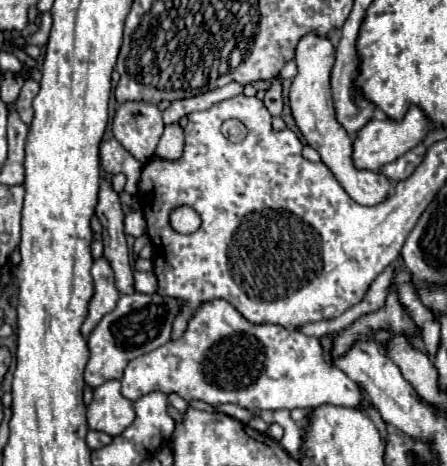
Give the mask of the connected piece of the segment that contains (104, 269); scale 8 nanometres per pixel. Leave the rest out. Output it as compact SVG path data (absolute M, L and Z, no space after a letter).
M98 258L92 264L92 278L94 278L94 296L88 304L88 318L84 320L80 332L88 336L94 326L102 320L104 314L112 312L116 308L116 302L120 298L116 286L114 286L114 272L110 268L110 262L106 258Z

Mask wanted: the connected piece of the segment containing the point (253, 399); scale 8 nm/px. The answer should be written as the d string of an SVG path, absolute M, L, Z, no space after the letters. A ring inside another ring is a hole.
M214 298L212 302L204 302L196 312L194 316L188 320L188 328L184 330L182 338L178 340L168 340L164 346L152 350L150 354L144 354L136 360L132 360L124 372L124 378L122 378L122 394L128 398L128 400L138 400L142 398L144 394L152 392L152 390L160 390L164 394L170 394L170 392L176 392L180 394L184 400L204 400L208 404L228 404L228 402L234 402L242 408L248 408L248 410L278 410L278 408L286 408L286 410L292 410L292 408L316 408L316 406L322 406L322 404L334 404L334 406L354 406L358 408L360 402L362 402L362 390L356 382L352 382L342 370L338 370L336 366L328 364L328 360L324 358L324 350L318 342L318 338L312 338L312 336L304 336L296 330L284 330L284 326L276 326L276 324L264 324L264 326L256 326L252 322L248 322L230 302L224 302L222 298Z

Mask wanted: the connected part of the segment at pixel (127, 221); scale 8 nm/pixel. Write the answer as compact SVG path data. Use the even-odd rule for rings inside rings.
M134 210L134 212L130 212L130 214L124 216L124 232L130 234L130 236L134 236L134 238L146 232L146 220L144 220L142 212Z

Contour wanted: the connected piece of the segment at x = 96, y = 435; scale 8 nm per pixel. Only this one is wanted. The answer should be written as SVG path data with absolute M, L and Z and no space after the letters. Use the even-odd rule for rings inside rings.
M90 430L88 436L86 436L86 444L88 444L90 448L102 448L102 446L106 446L108 442L112 442L112 436L108 436L108 434L104 434L104 432Z

